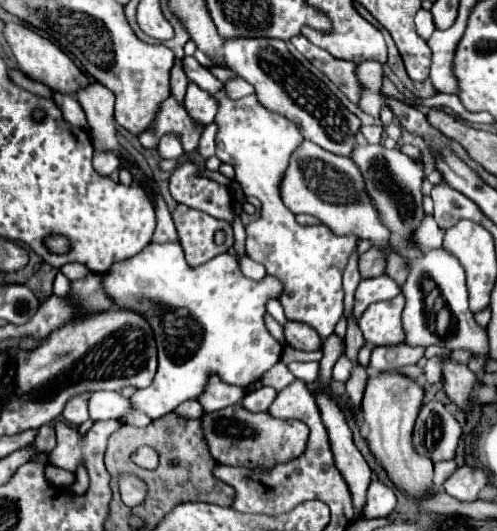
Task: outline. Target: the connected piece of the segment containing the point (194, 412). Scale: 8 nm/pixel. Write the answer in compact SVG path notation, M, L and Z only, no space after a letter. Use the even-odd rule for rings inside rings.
M184 401L182 405L178 405L178 411L174 411L178 417L186 417L186 419L200 419L204 415L204 409L198 401Z

